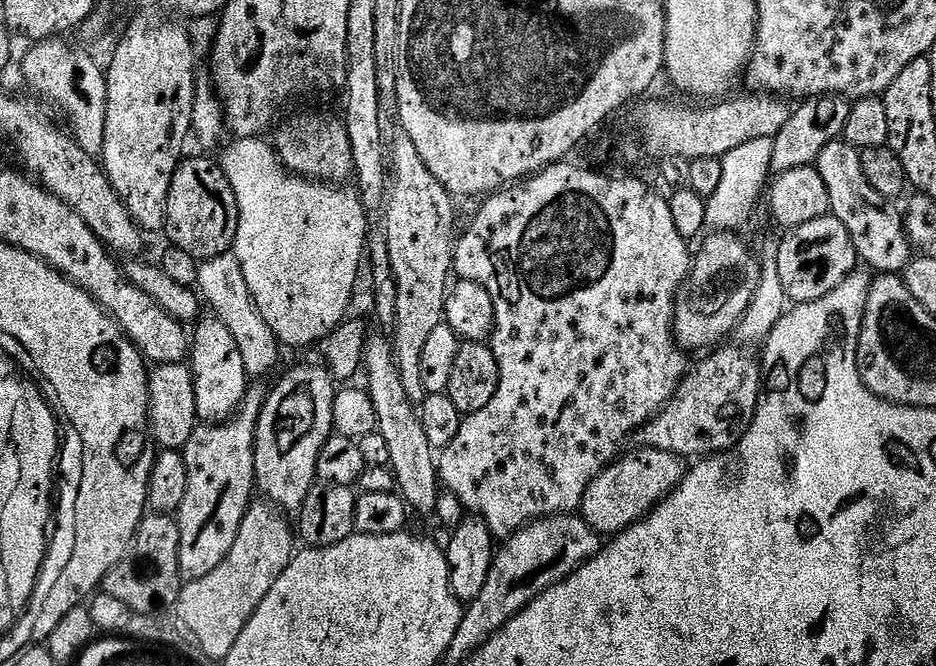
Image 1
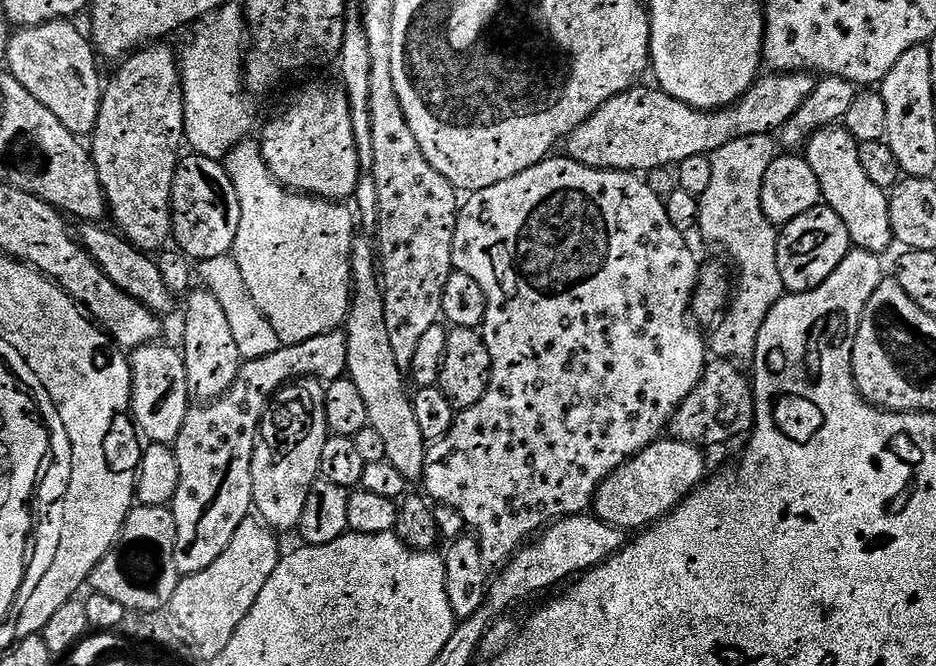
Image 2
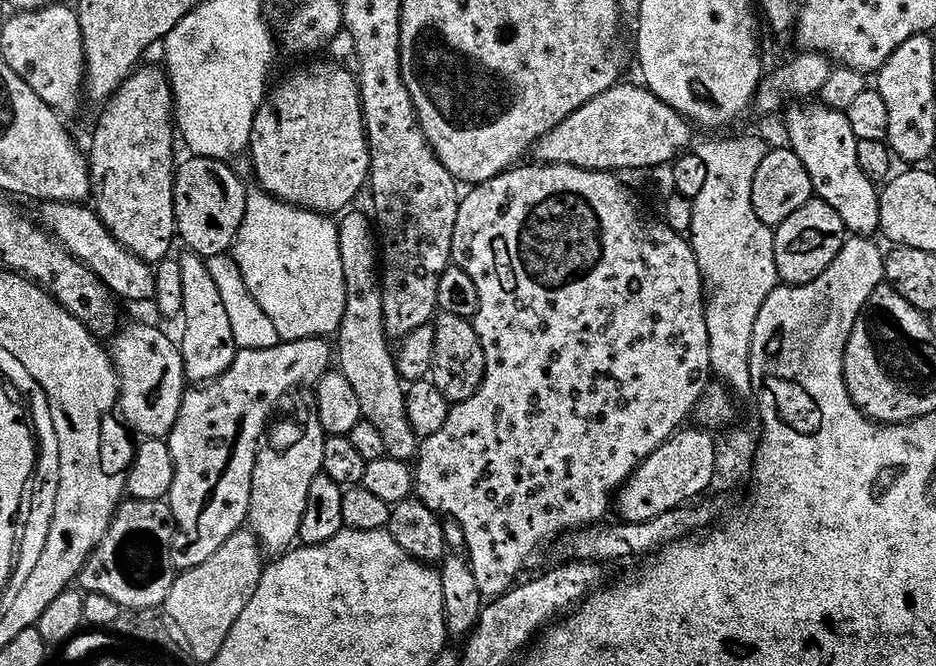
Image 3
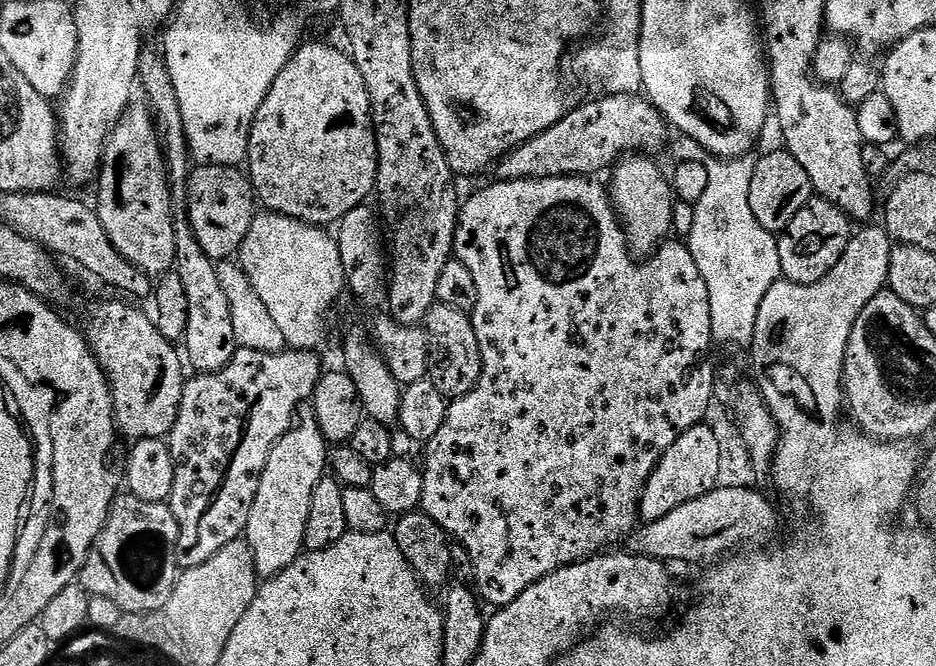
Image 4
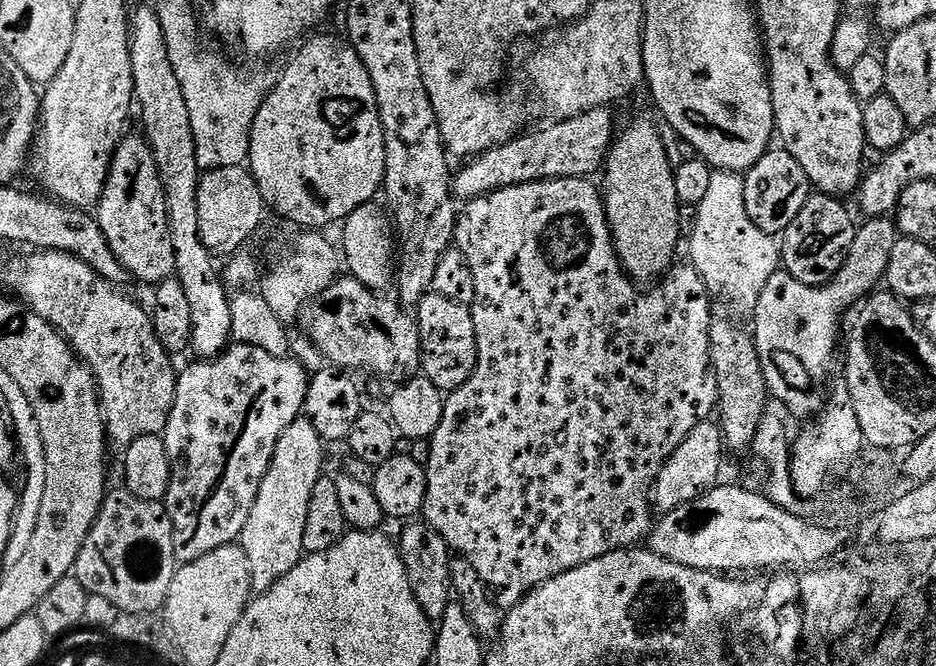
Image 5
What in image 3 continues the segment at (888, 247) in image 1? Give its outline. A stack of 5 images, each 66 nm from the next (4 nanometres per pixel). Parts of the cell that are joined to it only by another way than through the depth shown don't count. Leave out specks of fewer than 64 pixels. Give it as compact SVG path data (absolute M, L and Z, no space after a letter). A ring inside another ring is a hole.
M808 102L796 106L788 116L788 140L792 152L802 158L806 174L810 174L812 191L825 200L842 218L845 229L856 238L872 238L880 229L880 197L877 185L862 174L858 166L860 139L850 127L847 115L835 109L824 107L820 102ZM805 107L805 108L804 108Z

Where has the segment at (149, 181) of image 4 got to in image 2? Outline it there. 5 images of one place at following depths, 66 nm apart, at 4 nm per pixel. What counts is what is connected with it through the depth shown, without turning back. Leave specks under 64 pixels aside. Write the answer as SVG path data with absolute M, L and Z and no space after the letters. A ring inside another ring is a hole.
M148 46L143 50L137 50L127 57L119 65L120 68L116 72L116 77L112 81L107 81L106 87L103 89L100 98L100 113L98 114L98 122L96 128L92 131L90 137L90 151L92 153L92 161L94 166L98 170L98 178L102 182L102 190L104 196L108 199L108 211L111 219L116 219L115 227L118 229L121 236L125 240L129 240L135 248L139 248L142 252L149 254L156 254L165 247L164 244L173 239L172 235L172 183L174 182L174 174L176 173L176 166L182 159L181 146L185 143L184 137L184 94L183 94L183 82L180 76L180 66L178 63L177 53L172 53L168 48L160 48L164 46Z

